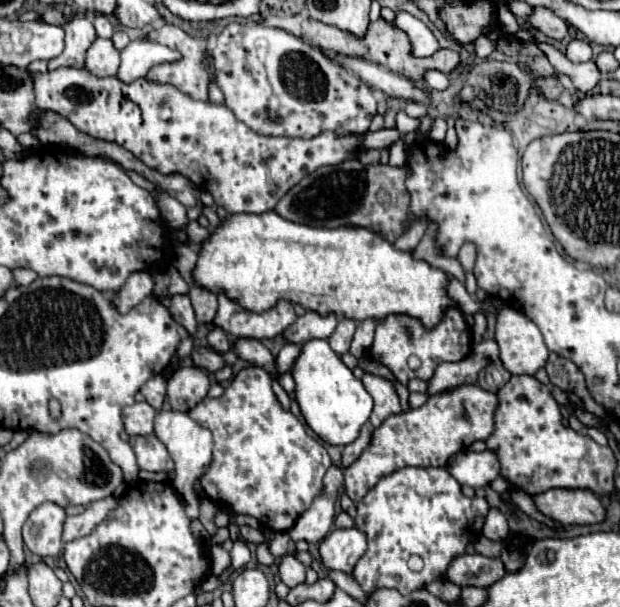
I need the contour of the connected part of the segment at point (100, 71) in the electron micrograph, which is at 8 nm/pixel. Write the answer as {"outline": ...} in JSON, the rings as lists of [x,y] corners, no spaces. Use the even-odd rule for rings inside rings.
{"outline":[[[95,39],[95,43],[87,51],[85,67],[97,77],[107,77],[107,75],[117,73],[119,63],[121,63],[119,49],[113,45],[113,41],[111,39]]]}

